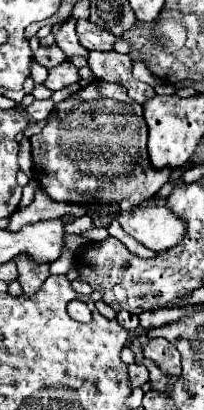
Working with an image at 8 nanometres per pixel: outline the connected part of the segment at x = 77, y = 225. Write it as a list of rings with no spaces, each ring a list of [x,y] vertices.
[[[85,215],[80,218],[76,218],[74,221],[65,224],[64,229],[67,233],[76,235],[82,234],[82,232],[89,230],[93,227],[93,219],[89,215]]]

